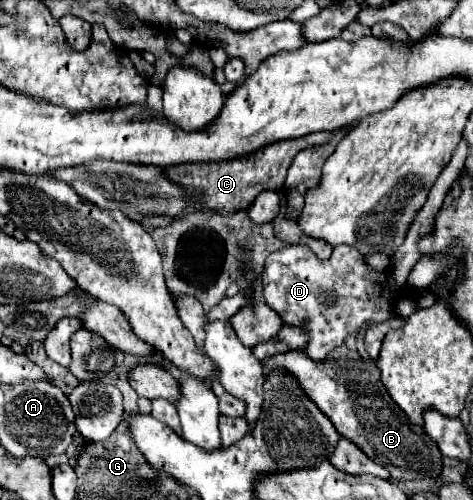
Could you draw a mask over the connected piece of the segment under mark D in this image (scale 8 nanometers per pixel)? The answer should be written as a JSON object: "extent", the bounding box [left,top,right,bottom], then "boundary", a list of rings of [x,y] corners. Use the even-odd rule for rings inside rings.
{"extent":[263,246,395,360],"boundary":[[[285,246],[267,256],[263,270],[263,296],[285,324],[303,324],[311,332],[305,352],[323,360],[327,352],[341,346],[347,334],[355,334],[363,322],[383,322],[395,316],[395,288],[391,274],[371,270],[355,246],[335,246],[327,262],[319,262],[307,246]]]}

